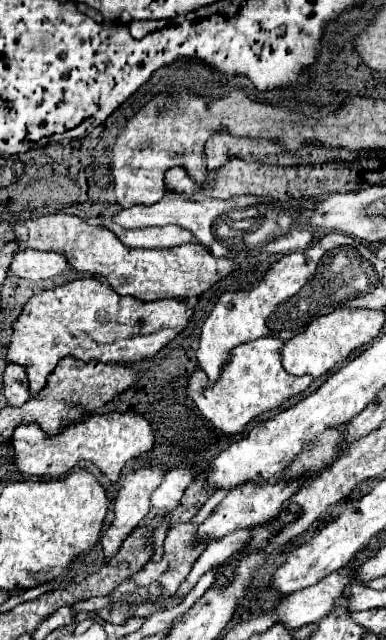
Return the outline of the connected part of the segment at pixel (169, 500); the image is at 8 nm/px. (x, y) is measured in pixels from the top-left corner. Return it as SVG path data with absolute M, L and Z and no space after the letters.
M186 467L170 469L166 473L162 485L150 497L152 509L156 509L160 513L168 513L168 511L176 509L176 505L180 505L184 489L192 483L192 479L194 479L192 469L186 469Z

